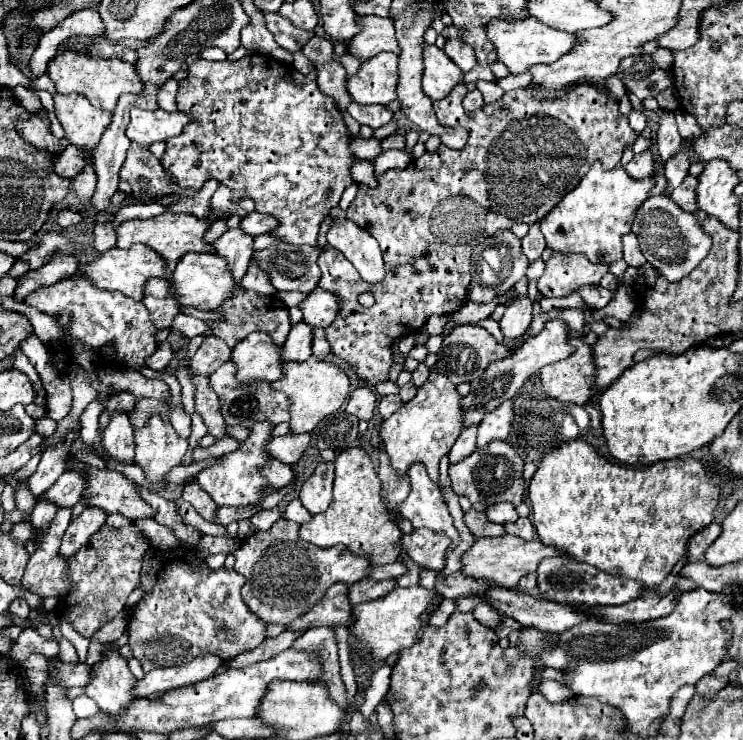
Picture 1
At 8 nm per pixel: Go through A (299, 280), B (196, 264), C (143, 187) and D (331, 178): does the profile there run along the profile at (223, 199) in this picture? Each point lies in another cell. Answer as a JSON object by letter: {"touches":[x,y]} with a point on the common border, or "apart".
{"A":"apart","B":"apart","C":"apart","D":{"touches":[230,189]}}

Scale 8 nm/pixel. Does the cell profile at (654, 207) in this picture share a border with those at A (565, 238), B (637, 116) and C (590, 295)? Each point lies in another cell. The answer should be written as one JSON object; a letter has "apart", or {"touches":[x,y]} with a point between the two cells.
{"A":{"touches":[634,234]},"B":"apart","C":"apart"}

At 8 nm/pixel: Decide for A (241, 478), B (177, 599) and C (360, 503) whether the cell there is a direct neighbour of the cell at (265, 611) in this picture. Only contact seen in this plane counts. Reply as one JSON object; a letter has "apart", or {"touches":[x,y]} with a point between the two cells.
{"A":"apart","B":{"touches":[243,599]},"C":{"touches":[332,546]}}

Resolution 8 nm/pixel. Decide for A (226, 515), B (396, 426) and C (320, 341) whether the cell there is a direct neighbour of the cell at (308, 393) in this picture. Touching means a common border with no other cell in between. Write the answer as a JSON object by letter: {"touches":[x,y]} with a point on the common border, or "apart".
{"A":"apart","B":"apart","C":{"touches":[319,359]}}

